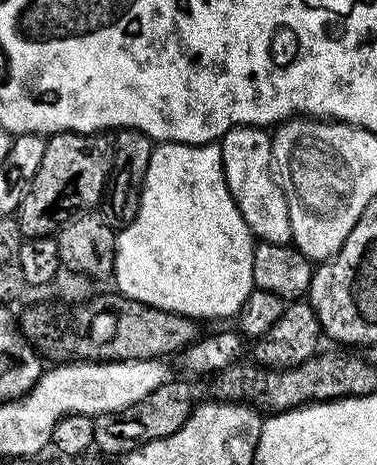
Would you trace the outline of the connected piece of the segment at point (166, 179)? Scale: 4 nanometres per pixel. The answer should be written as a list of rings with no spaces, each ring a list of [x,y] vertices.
[[[218,142],[213,143],[159,143],[152,150],[149,157],[147,172],[143,174],[143,186],[139,193],[139,208],[137,213],[130,216],[129,222],[116,234],[115,237],[115,270],[113,280],[118,294],[129,297],[133,301],[141,301],[150,307],[172,311],[178,315],[187,315],[190,319],[227,319],[238,316],[243,302],[255,287],[253,281],[253,253],[256,240],[251,234],[249,225],[245,225],[245,217],[237,209],[233,197],[229,193],[229,185],[225,185],[225,169],[221,161],[221,149]]]

